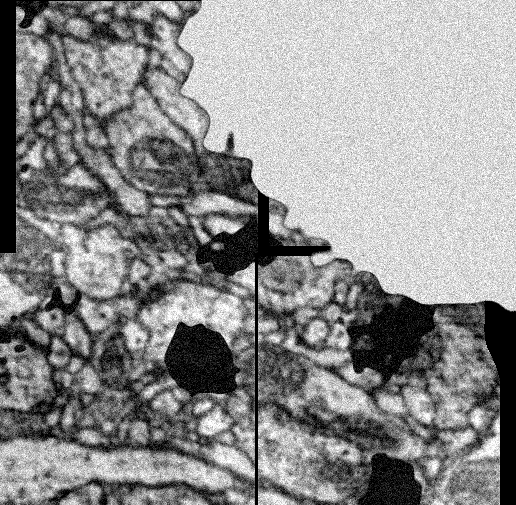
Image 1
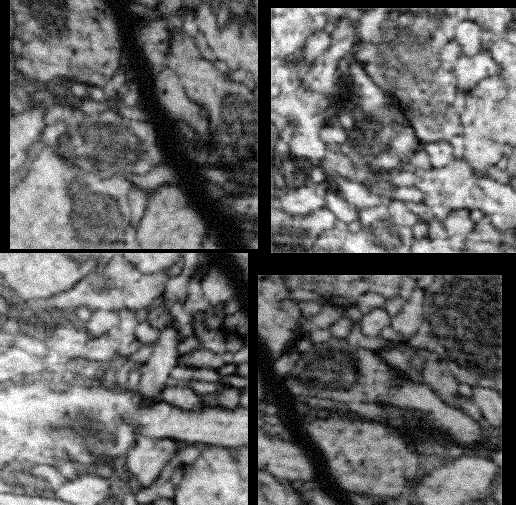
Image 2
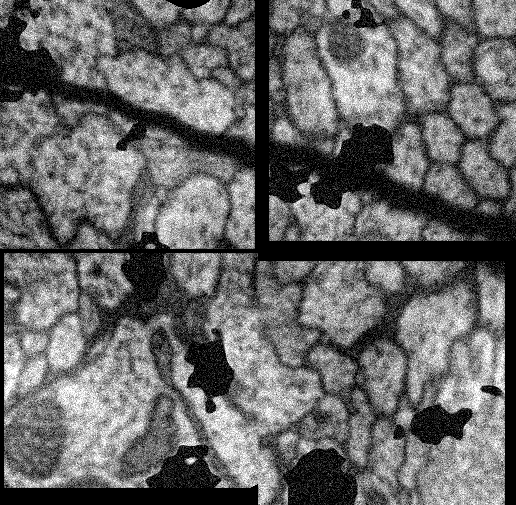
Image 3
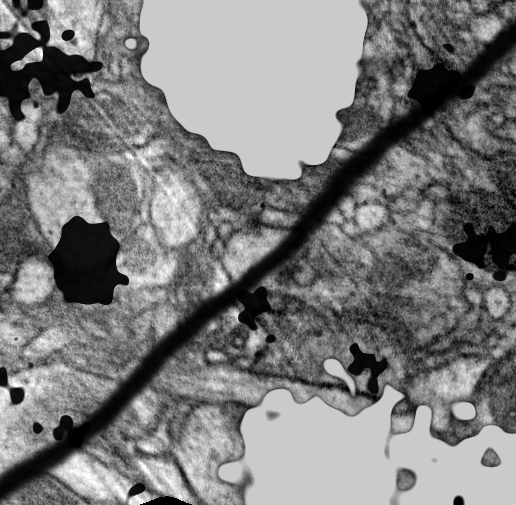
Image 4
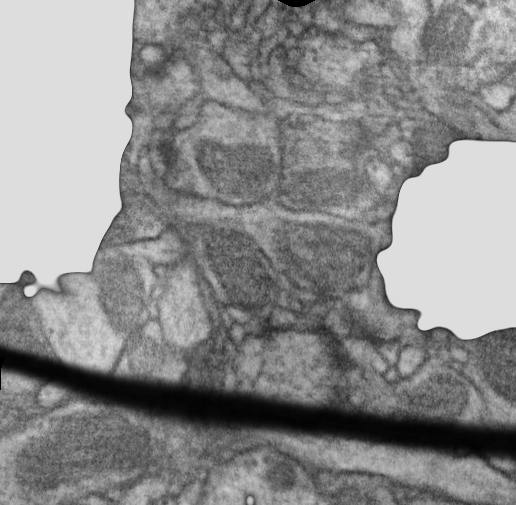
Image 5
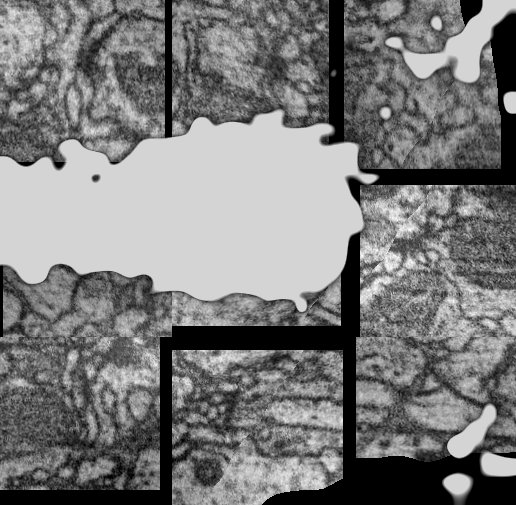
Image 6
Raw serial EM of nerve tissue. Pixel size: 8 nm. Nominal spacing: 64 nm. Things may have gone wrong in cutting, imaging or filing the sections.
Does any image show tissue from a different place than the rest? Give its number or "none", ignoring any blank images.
3

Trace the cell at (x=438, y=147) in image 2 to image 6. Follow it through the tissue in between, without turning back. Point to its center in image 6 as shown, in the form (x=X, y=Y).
(x=397, y=98)

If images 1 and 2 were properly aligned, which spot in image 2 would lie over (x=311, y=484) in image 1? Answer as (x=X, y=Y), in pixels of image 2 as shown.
(x=372, y=479)

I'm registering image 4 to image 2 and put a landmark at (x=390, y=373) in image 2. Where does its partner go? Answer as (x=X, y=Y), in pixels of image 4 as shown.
(x=395, y=265)

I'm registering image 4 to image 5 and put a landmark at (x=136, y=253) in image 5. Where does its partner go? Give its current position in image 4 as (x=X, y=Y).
(x=128, y=161)

